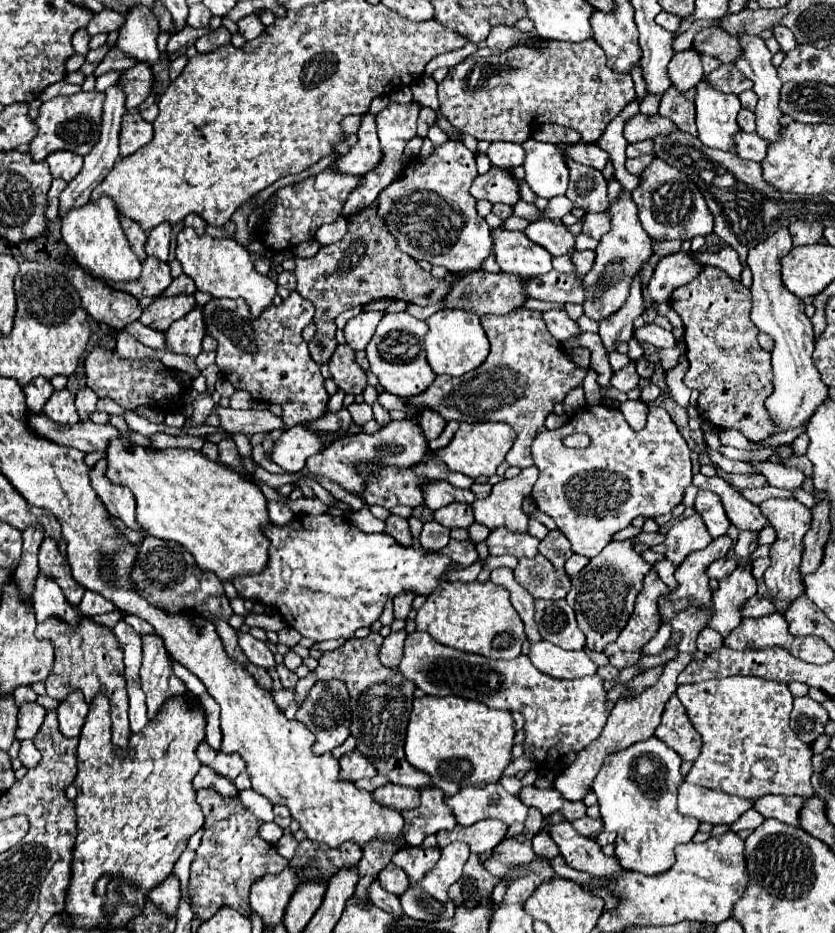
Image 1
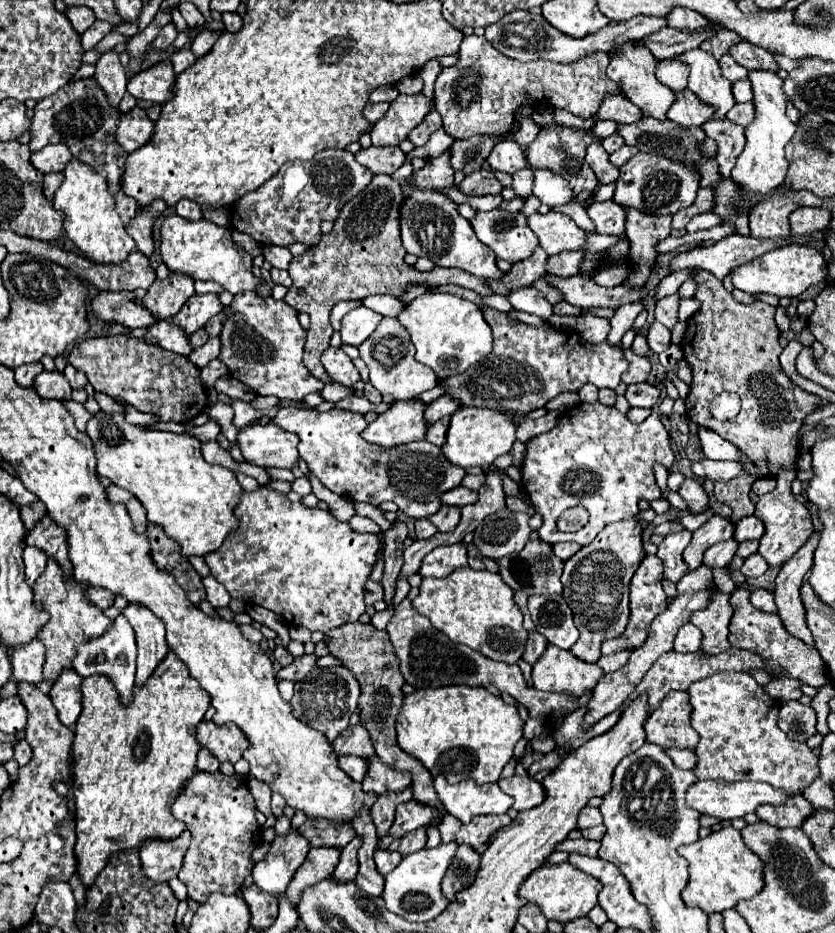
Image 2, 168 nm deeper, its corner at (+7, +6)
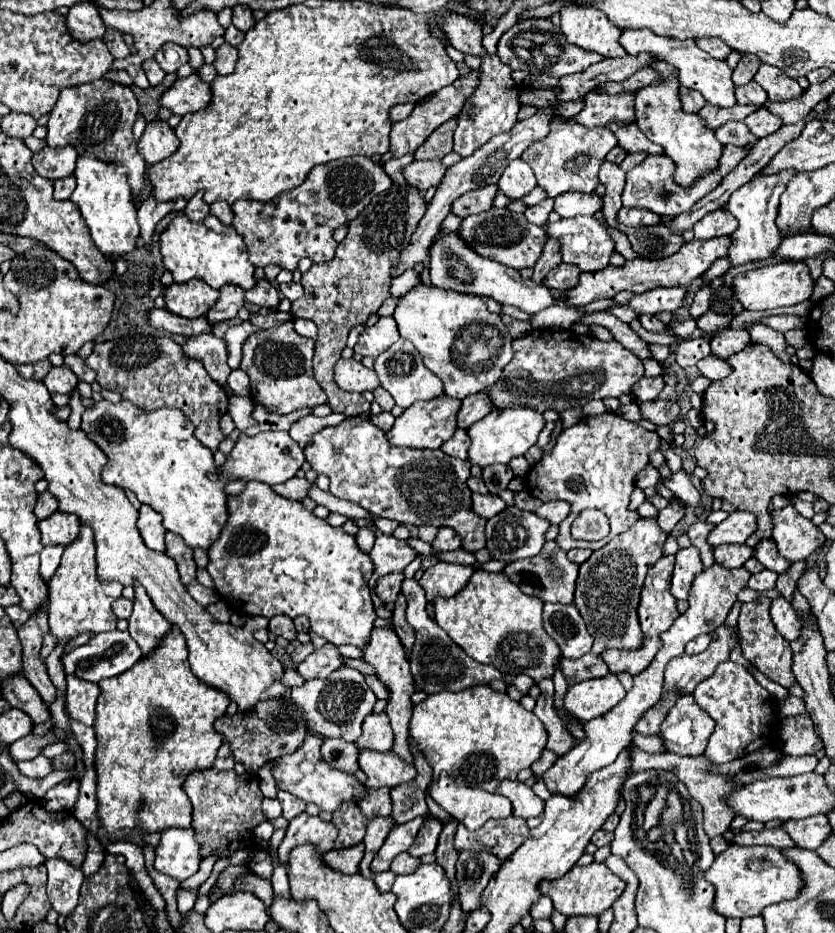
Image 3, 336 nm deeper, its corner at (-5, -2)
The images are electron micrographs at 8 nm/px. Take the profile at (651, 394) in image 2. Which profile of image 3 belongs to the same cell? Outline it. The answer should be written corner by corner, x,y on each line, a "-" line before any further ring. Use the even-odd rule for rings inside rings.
670,400
644,402
644,404
640,404
640,410
642,410
644,420
650,420
656,426
668,426
668,424
676,422
678,414
680,414
680,406

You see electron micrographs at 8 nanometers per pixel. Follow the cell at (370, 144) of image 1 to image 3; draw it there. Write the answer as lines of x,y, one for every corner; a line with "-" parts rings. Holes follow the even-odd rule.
436,160
428,162
412,162
404,168
404,178
408,184
418,188
420,192
426,192
428,188
436,188
446,174
446,166

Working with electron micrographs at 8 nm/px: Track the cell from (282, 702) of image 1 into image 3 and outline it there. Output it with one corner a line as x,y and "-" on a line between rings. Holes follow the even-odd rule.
324,644
322,648
316,648
304,662
298,664
298,672
308,680
308,678
322,678
330,676
336,668
344,664
344,658
340,650
334,644

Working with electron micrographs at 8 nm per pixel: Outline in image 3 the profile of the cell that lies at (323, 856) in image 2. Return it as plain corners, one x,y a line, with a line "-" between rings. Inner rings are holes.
360,842
360,844
350,846
350,848
340,848
340,850
326,852
324,862
332,870
338,870
338,872
344,872
344,874
356,874
362,856
364,856
364,848
362,848
362,842

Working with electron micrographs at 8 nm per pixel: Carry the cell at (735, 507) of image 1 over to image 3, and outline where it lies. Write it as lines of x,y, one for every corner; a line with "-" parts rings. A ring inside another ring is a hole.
762,540
762,542
758,544
758,548
754,550
754,556
756,556
756,560
758,560
764,568
774,570
774,572
778,572
778,574
784,574
784,572
792,566
792,562
788,562
786,558
782,558
782,556
778,554
776,544
774,544
772,540

